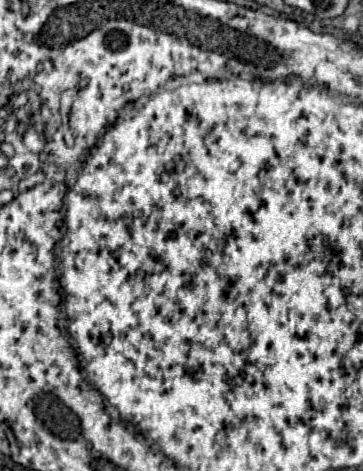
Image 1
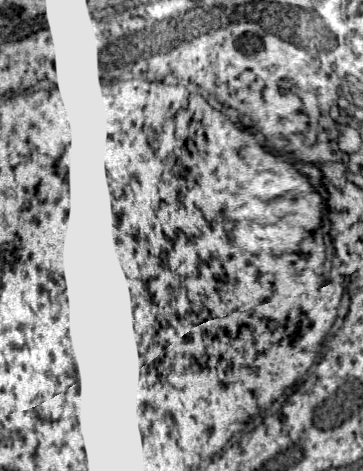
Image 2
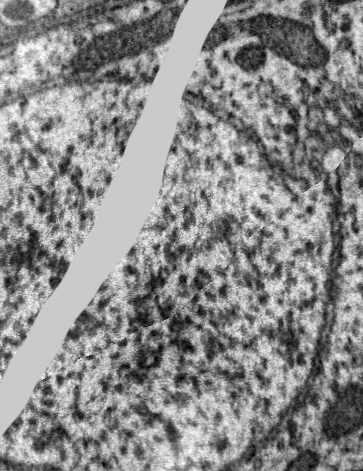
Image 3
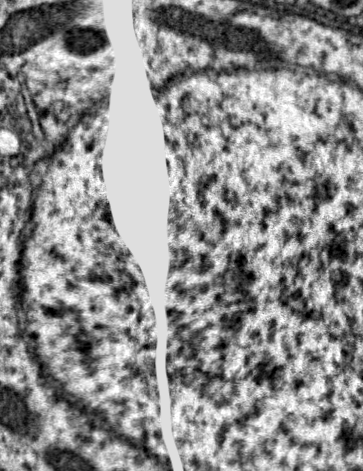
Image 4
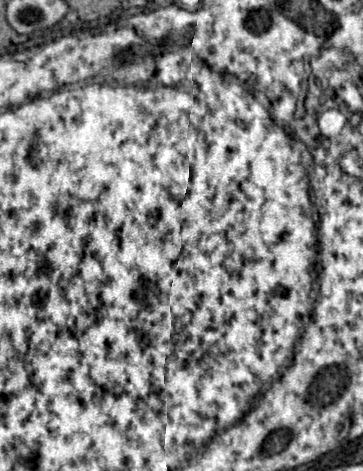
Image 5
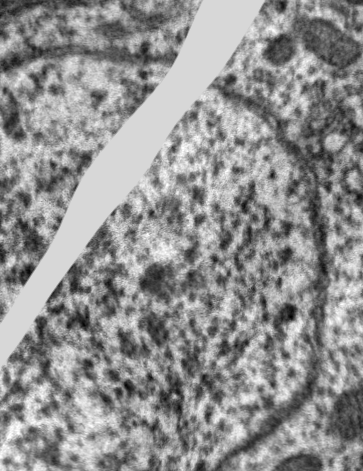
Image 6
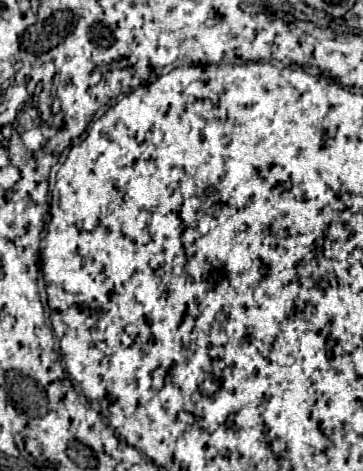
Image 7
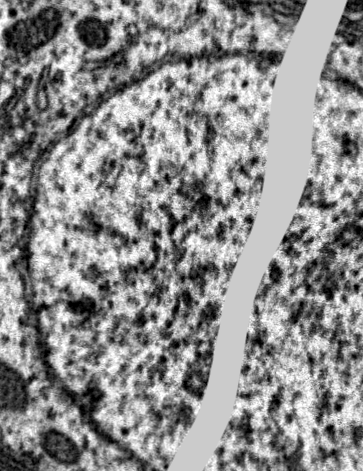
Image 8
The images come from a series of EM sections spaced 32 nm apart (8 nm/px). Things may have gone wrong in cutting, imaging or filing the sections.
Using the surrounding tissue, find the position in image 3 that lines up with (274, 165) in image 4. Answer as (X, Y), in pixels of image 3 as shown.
(85, 171)

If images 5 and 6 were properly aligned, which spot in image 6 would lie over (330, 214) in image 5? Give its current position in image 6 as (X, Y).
(331, 233)

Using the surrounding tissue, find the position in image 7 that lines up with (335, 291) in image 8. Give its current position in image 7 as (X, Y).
(329, 289)

